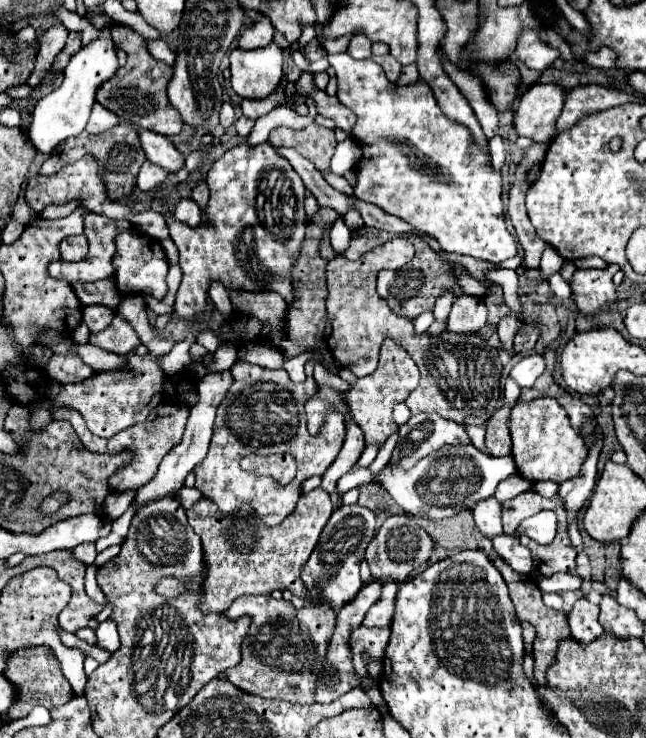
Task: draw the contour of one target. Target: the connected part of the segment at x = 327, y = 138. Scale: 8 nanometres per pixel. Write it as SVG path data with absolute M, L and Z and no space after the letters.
M305 127L301 131L275 129L269 141L275 147L291 147L309 159L321 173L329 171L329 161L337 145L335 135L327 127Z

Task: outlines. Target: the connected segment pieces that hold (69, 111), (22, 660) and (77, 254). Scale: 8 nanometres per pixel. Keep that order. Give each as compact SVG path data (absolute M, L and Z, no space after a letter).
M115 21L105 23L99 29L99 37L95 41L91 41L89 45L81 47L79 53L71 57L69 65L63 71L63 83L61 83L61 87L55 89L55 91L51 91L47 97L41 97L35 103L33 121L31 121L31 127L29 127L29 137L31 137L31 141L35 143L35 147L39 151L51 153L51 149L57 143L65 141L67 137L75 137L75 135L79 135L85 129L85 125L89 121L91 107L95 103L97 89L107 79L111 79L117 73L117 69L119 69L117 47L115 47L113 37L111 37L113 23Z
M49 647L17 649L9 657L7 669L5 669L3 675L13 685L17 685L17 689L19 689L19 701L15 703L15 707L9 709L9 715L13 719L27 717L35 705L43 705L47 709L55 709L55 707L65 705L73 697L73 689L71 689L69 681L65 681L63 673L61 673L61 665L57 665L57 657L55 657L55 653Z
M73 235L61 243L61 261L81 261L87 257L85 235Z

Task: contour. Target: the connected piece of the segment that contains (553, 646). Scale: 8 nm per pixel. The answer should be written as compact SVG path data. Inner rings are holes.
M493 557L493 565L501 571L503 579L507 581L507 587L509 587L509 595L511 595L511 601L517 609L517 619L519 621L529 621L535 631L537 631L537 637L535 637L535 643L533 643L533 659L535 659L535 681L537 685L545 687L545 673L549 669L549 665L553 665L553 661L557 659L557 645L569 637L569 627L567 627L567 615L561 613L561 611L555 611L555 609L549 609L545 607L543 599L541 599L541 591L535 583L535 579L531 575L521 575L521 573L515 573L501 557Z

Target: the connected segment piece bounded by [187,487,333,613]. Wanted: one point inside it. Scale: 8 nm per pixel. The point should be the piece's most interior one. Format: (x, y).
(242, 557)

